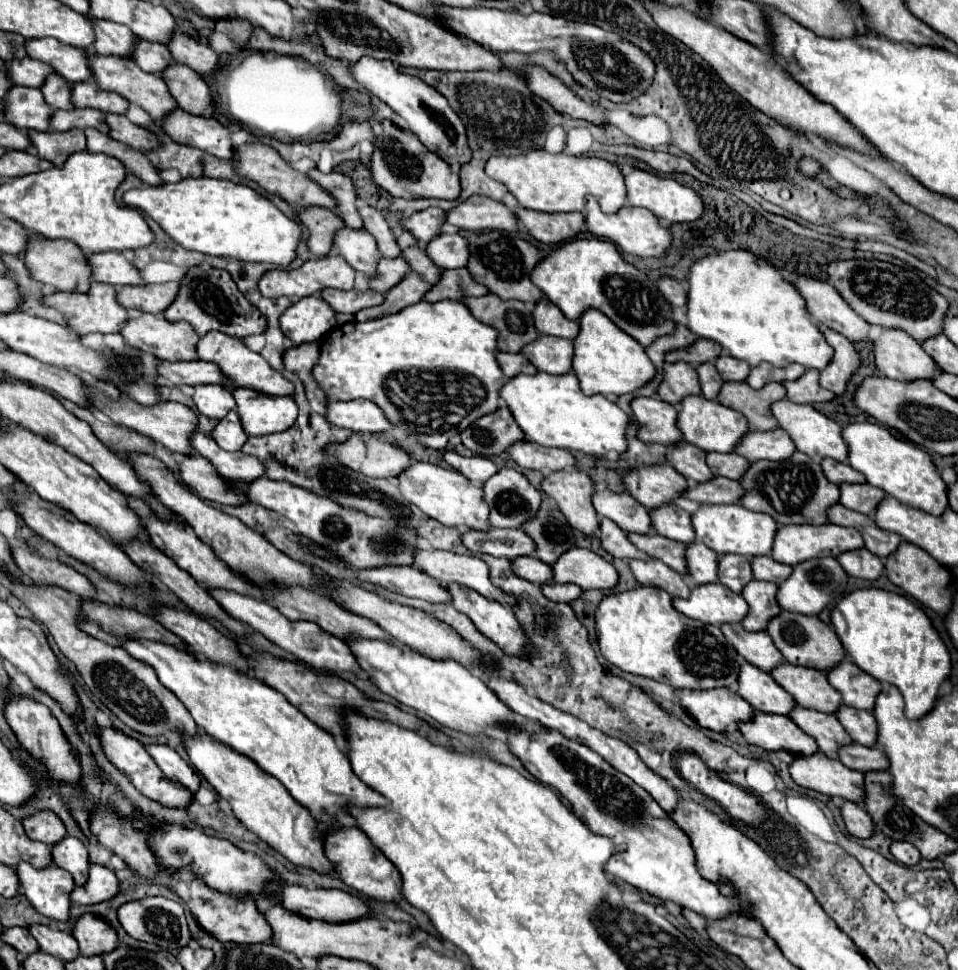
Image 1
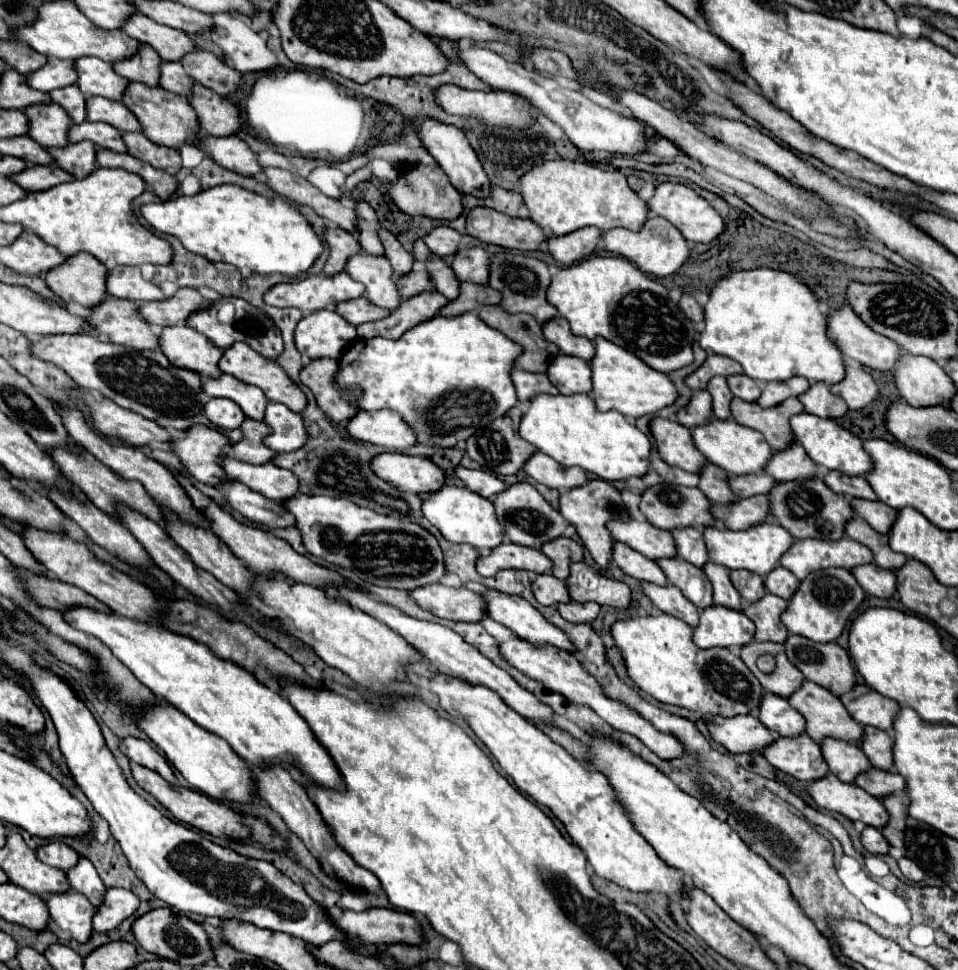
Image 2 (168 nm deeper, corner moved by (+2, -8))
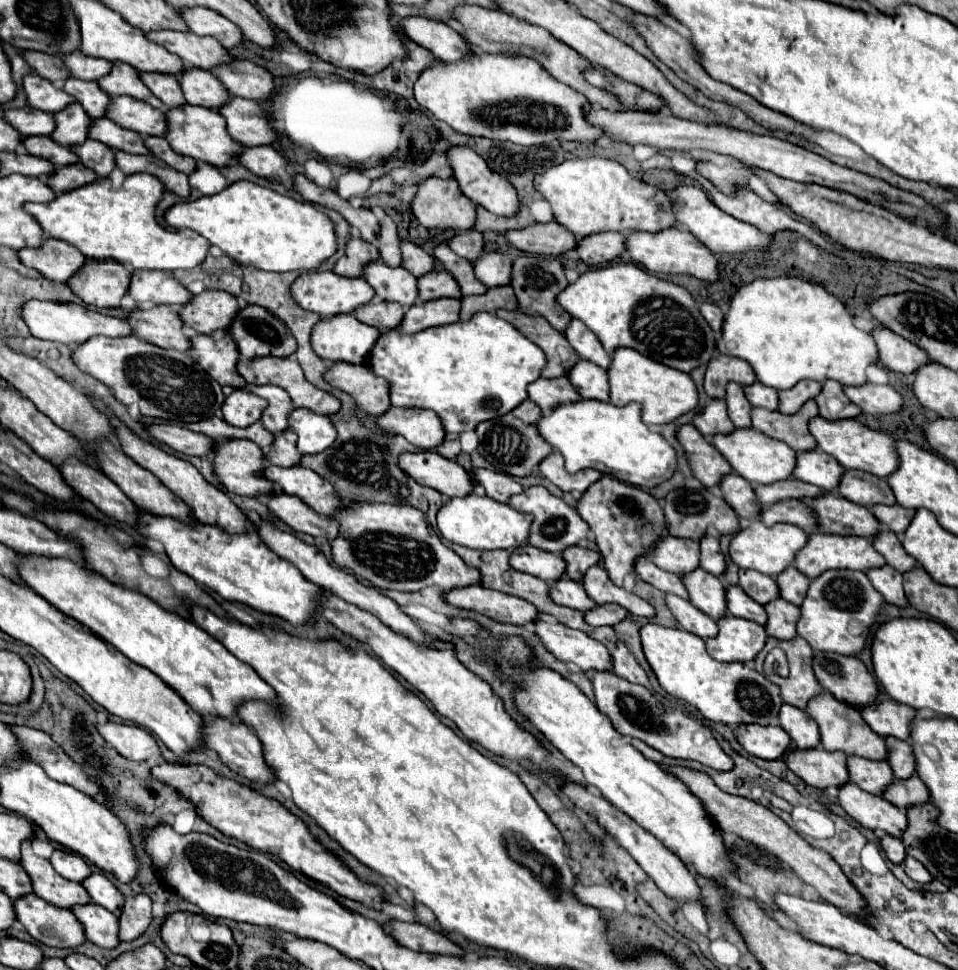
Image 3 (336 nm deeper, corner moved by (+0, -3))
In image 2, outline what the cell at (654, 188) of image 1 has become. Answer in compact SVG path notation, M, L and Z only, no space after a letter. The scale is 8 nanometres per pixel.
M675 182L659 184L651 200L647 200L647 208L649 208L649 216L661 216L669 220L689 242L711 242L725 230L723 218L709 206L705 198L695 194L695 190L691 190L685 184L675 184Z

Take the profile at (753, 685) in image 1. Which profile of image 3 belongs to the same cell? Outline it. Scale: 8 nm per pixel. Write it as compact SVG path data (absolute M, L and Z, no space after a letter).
M785 703L779 711L779 723L799 749L815 749L821 745L819 727L803 709Z

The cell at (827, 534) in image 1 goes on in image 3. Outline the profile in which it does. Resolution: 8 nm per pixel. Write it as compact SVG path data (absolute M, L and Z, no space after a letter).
M815 533L809 537L807 545L797 553L793 565L801 573L805 573L809 579L815 579L819 577L819 573L825 573L827 569L869 571L873 567L883 567L885 559L875 551L873 541L867 537L841 537L841 535L829 535L829 533Z

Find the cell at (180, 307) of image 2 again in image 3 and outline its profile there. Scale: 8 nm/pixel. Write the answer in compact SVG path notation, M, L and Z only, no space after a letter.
M203 291L195 295L191 303L183 305L181 319L187 327L203 335L213 335L217 331L227 331L235 313L239 313L237 297L225 291Z

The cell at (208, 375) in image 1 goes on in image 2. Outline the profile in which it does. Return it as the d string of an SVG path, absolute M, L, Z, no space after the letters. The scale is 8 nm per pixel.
M221 374L217 378L201 376L201 390L205 390L207 396L233 400L235 404L241 406L247 418L263 420L267 398L257 386L249 386L229 374Z

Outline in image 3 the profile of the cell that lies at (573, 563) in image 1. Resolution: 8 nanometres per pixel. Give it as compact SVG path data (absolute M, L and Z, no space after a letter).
M591 567L583 579L583 587L587 591L587 595L597 603L597 605L603 605L603 603L617 603L621 607L625 607L631 615L637 615L637 617L655 617L655 609L653 605L649 605L647 601L643 601L641 597L637 597L635 593L629 593L625 591L623 587L617 587L607 571L603 567Z

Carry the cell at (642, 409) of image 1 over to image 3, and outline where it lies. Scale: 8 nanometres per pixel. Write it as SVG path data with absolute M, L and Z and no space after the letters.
M693 425L679 427L677 439L689 457L689 465L693 469L693 475L705 487L715 487L721 483L721 479L725 475L733 473L733 469L725 461L725 457L721 457L721 453Z

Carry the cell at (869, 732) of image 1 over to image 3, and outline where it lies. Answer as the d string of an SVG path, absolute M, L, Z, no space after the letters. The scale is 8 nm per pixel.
M887 737L887 751L889 751L889 765L897 779L907 779L915 775L915 757L913 749L907 741L899 741L895 737Z

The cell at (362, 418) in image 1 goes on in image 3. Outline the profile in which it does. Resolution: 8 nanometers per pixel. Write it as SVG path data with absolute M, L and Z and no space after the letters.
M391 407L379 417L379 427L383 431L403 435L409 443L421 449L435 449L445 441L445 429L439 415L425 409Z

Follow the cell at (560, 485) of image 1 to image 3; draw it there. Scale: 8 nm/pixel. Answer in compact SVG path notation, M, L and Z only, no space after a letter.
M603 475L595 485L591 485L583 493L577 511L591 527L605 561L605 569L613 583L619 587L623 585L625 575L635 573L633 567L637 559L647 555L649 547L655 545L663 535L669 535L659 501L655 501L655 497L643 489L625 485L623 481L615 481L615 477Z

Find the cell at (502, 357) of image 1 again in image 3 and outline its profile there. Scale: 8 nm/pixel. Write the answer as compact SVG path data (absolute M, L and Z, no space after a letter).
M541 377L533 381L527 391L529 391L529 399L537 403L543 411L551 411L563 403L575 403L581 399L567 377L559 377L559 379Z

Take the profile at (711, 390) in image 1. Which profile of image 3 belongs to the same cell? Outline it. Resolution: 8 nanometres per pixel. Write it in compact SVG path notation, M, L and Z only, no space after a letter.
M729 383L727 385L727 413L733 421L733 425L737 429L747 429L751 427L751 403L747 401L745 393L743 393L743 387L737 385L737 383Z

